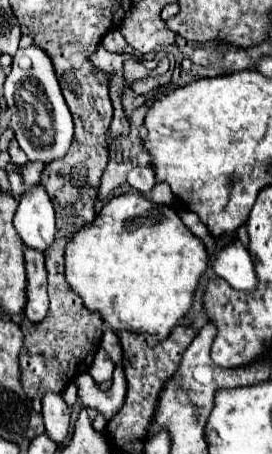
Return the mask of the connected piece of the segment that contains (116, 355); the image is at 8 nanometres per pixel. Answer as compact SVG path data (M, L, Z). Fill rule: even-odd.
M111 328L105 330L103 340L101 340L101 348L111 356L111 360L113 360L115 364L121 364L121 358L123 358L121 344L119 344L119 340L117 340L117 334L115 334Z

